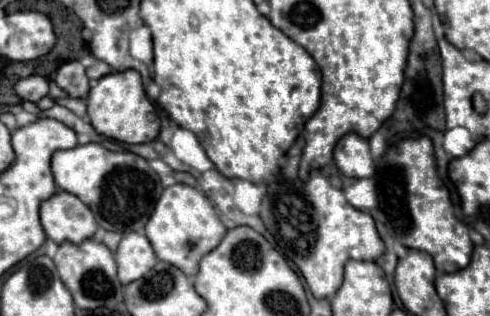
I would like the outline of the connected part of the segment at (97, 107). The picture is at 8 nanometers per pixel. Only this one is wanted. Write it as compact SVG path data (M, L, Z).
M135 69L109 73L97 81L87 97L87 115L97 133L123 143L149 143L159 135L159 117L147 99L141 75Z

